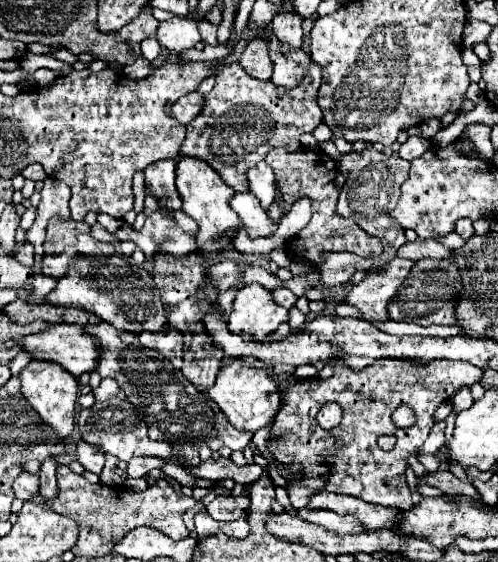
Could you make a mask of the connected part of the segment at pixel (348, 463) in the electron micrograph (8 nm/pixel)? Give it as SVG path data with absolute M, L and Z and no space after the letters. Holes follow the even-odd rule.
M378 359L360 373L354 373L344 363L336 363L334 375L326 381L304 379L290 385L286 391L286 403L278 411L272 427L272 433L280 435L278 439L268 441L268 451L286 471L300 473L300 479L292 479L286 485L292 507L306 507L310 497L318 491L334 491L368 503L412 509L412 493L404 475L408 457L418 453L426 441L434 425L432 415L444 399L452 399L460 385L472 385L480 381L480 377L482 371L466 361L438 359L428 365L416 365L414 361ZM328 401L336 401L342 407L344 417L338 427L324 431L316 421L316 413ZM402 403L412 407L416 413L416 425L408 429L398 429L390 417ZM384 433L396 435L398 439L396 449L388 453L376 445L378 435Z

